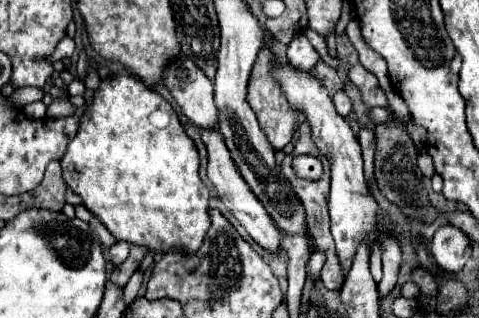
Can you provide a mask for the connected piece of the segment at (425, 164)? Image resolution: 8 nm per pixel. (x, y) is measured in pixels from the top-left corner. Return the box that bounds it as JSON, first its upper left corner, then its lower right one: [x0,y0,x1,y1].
[417,151,435,177]

